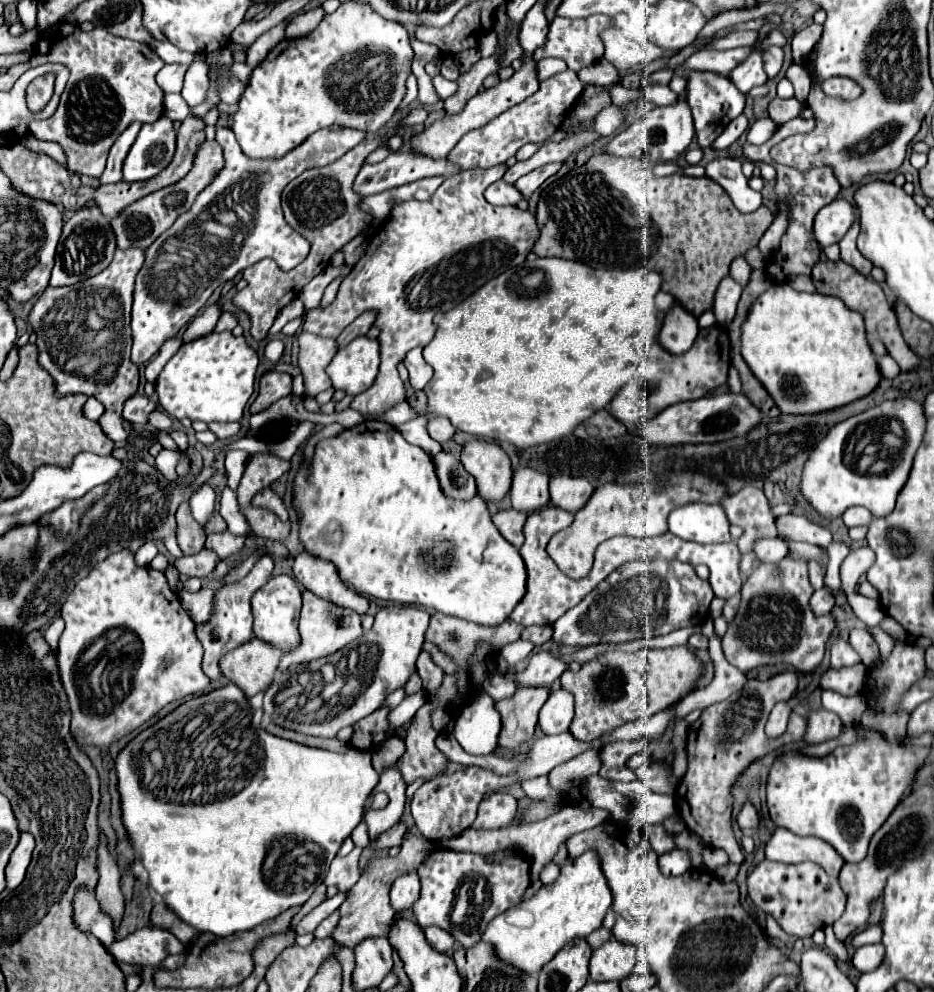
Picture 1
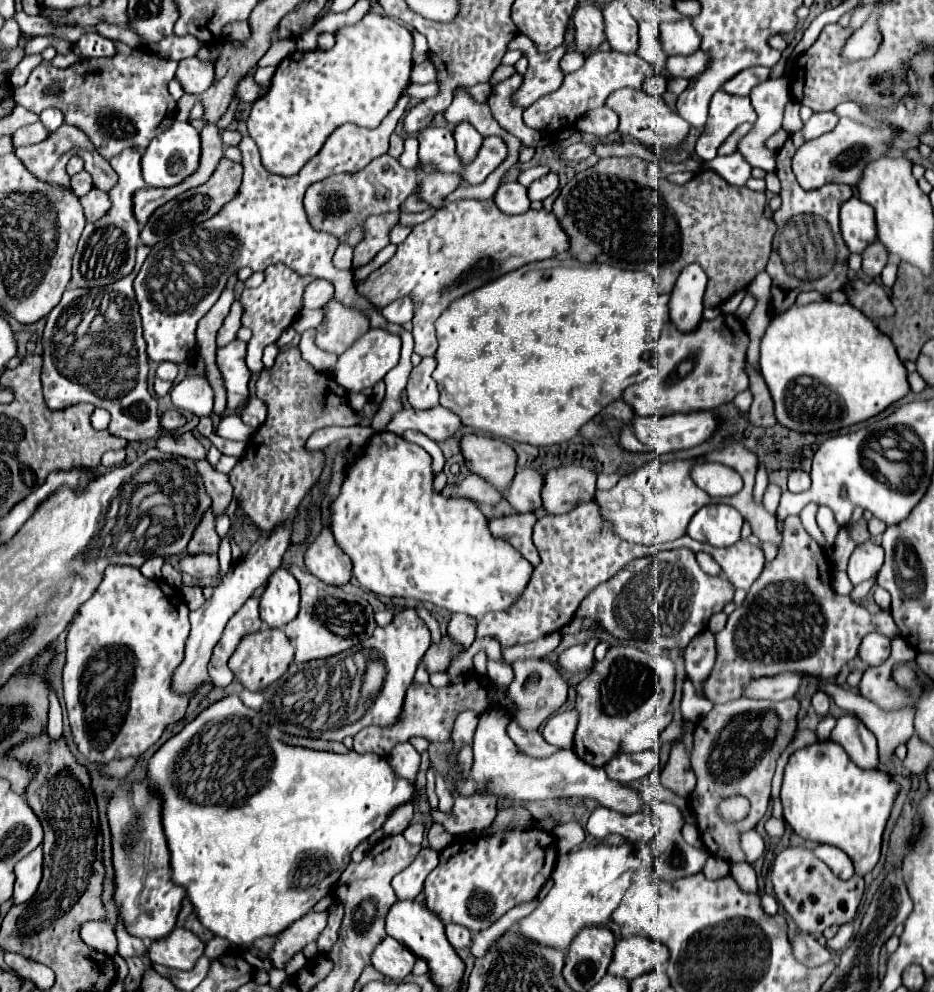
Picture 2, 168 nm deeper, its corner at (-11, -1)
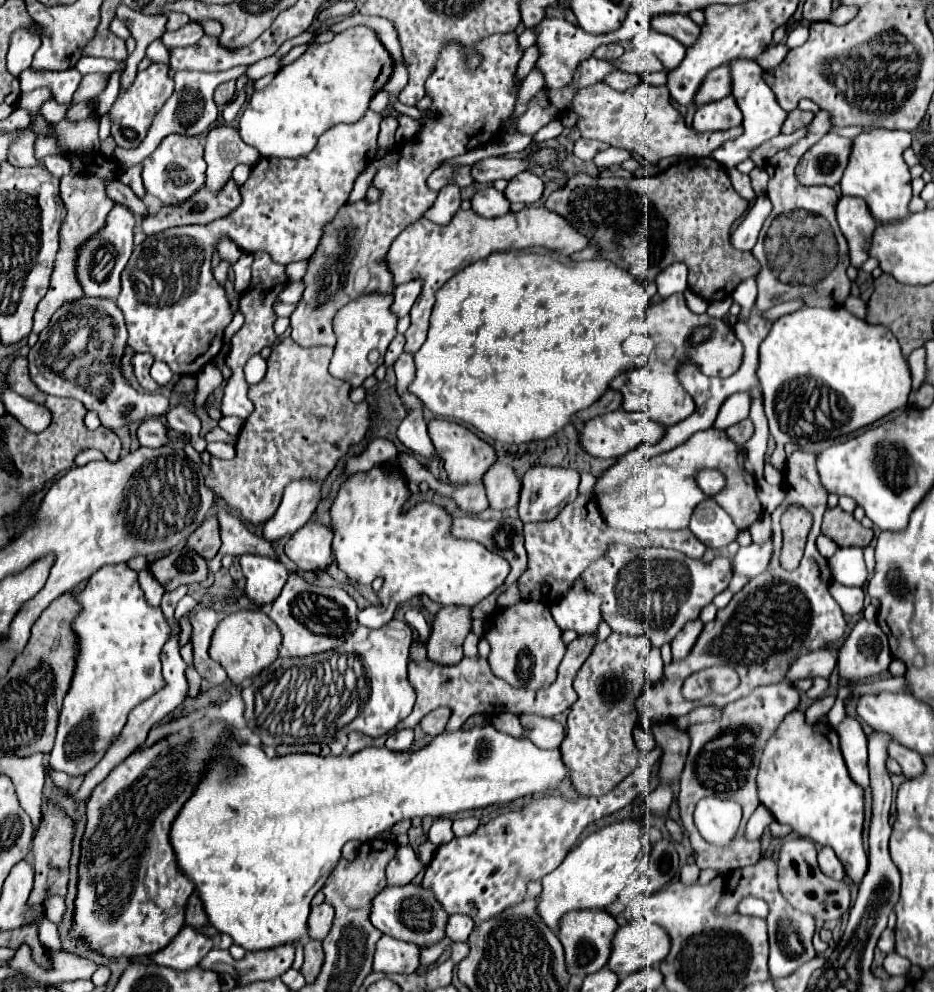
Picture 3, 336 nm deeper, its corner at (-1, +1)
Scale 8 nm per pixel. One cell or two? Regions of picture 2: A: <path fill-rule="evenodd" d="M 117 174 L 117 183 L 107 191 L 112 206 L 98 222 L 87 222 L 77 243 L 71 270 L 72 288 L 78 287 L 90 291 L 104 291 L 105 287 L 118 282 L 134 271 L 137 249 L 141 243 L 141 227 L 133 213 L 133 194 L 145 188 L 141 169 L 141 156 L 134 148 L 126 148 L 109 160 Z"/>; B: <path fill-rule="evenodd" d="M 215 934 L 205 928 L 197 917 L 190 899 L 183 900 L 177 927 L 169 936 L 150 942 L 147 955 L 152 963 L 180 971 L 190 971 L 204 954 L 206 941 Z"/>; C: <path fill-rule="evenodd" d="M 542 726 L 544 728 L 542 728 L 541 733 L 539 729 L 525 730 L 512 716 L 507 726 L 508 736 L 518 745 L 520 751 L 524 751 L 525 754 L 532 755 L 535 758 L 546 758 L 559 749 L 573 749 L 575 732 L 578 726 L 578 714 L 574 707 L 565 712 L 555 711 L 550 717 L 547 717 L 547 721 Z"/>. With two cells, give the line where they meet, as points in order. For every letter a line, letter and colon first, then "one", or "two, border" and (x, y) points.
A: one
B: two, border (177, 927), (190, 929), (205, 941)
C: two, border (541, 732), (541, 735), (547, 741), (559, 748)

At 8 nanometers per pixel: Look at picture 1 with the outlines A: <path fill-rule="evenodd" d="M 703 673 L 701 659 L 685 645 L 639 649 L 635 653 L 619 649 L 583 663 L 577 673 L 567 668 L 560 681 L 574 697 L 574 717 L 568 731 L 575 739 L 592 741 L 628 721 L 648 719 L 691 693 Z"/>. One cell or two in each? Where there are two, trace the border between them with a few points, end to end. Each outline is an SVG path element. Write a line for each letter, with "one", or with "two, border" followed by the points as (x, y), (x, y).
A: one

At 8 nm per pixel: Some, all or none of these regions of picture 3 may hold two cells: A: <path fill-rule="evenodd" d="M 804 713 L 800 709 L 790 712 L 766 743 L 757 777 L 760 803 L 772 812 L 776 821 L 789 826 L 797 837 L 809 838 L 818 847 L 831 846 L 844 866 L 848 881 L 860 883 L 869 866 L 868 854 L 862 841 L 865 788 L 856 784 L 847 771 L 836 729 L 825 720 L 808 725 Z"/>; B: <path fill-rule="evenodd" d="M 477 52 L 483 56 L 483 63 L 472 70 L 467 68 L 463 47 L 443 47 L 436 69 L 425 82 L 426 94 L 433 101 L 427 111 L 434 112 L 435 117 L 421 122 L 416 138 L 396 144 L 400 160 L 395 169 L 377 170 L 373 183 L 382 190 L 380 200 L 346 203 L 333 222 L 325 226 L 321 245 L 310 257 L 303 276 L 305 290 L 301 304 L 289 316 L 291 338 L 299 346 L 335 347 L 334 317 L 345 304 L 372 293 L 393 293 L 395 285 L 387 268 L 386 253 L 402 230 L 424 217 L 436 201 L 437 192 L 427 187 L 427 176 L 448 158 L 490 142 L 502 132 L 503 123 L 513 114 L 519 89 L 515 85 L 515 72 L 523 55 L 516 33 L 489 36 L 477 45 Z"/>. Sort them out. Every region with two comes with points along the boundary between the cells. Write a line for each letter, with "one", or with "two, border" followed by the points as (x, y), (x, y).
A: one
B: one

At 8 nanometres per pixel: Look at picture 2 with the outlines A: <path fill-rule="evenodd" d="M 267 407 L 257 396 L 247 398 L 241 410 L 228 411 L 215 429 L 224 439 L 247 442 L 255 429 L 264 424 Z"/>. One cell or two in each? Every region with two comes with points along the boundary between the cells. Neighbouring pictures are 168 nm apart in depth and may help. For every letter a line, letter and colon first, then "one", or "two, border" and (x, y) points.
A: two, border (238, 411), (241, 418), (254, 429)

